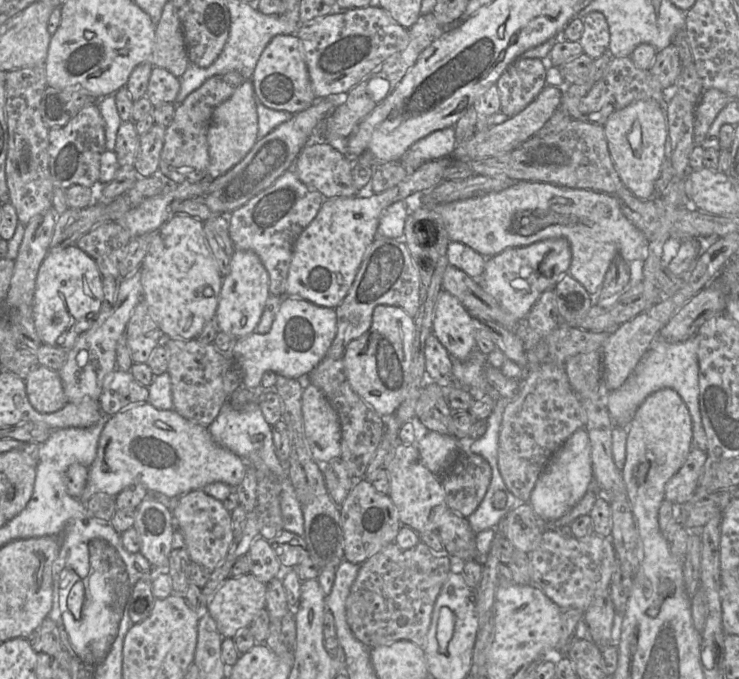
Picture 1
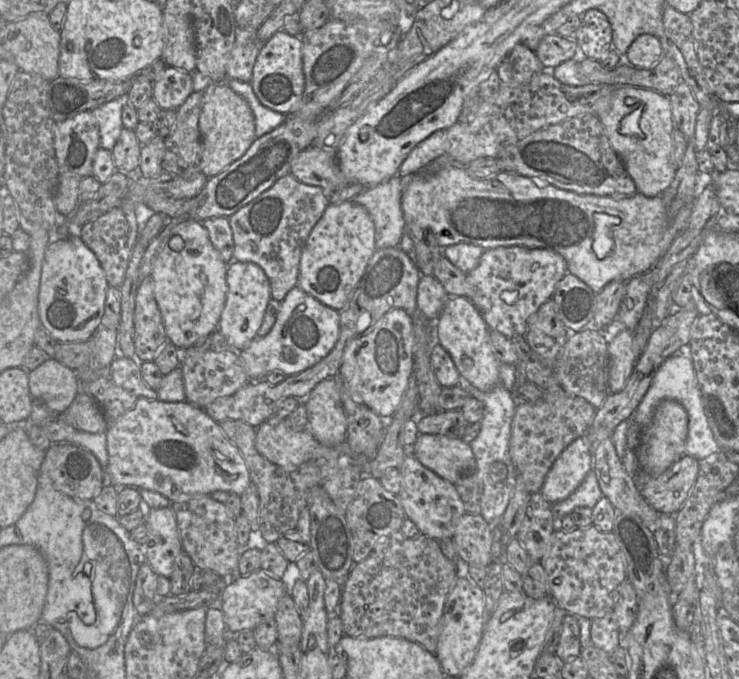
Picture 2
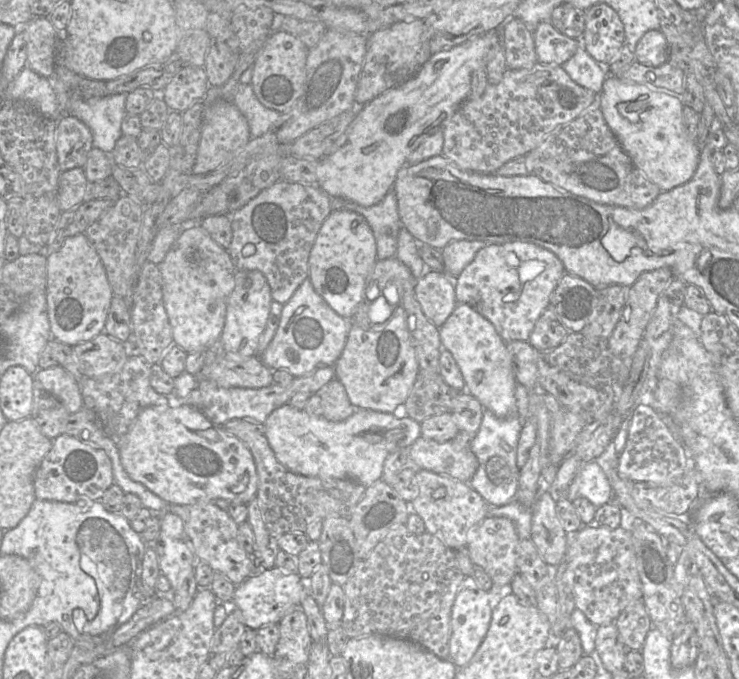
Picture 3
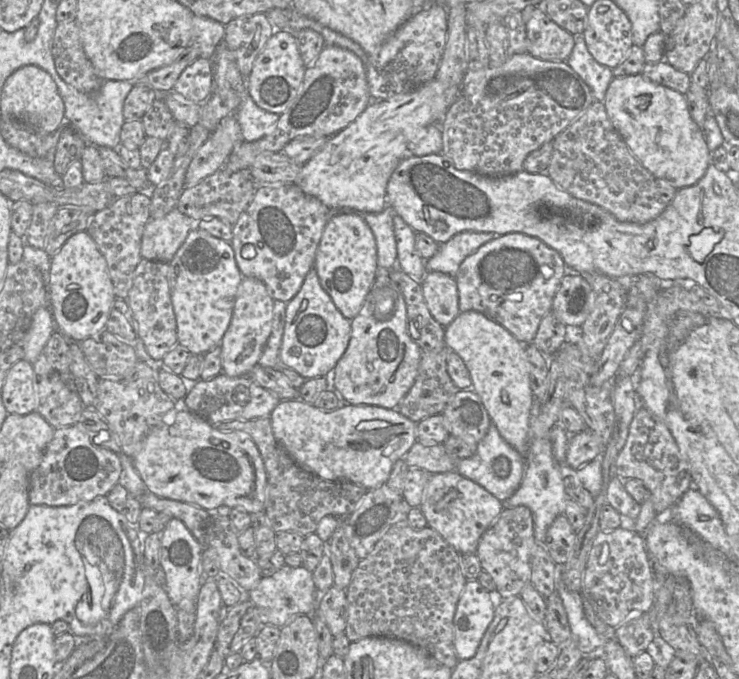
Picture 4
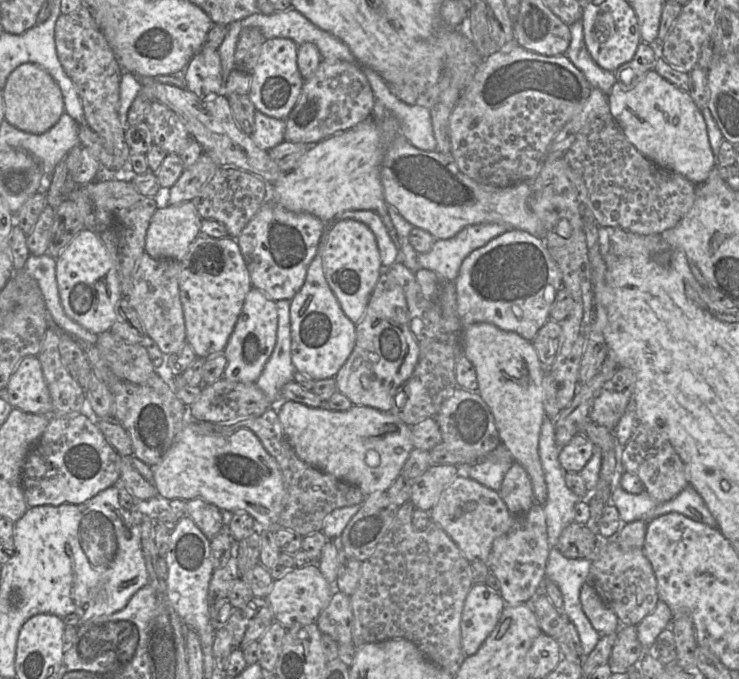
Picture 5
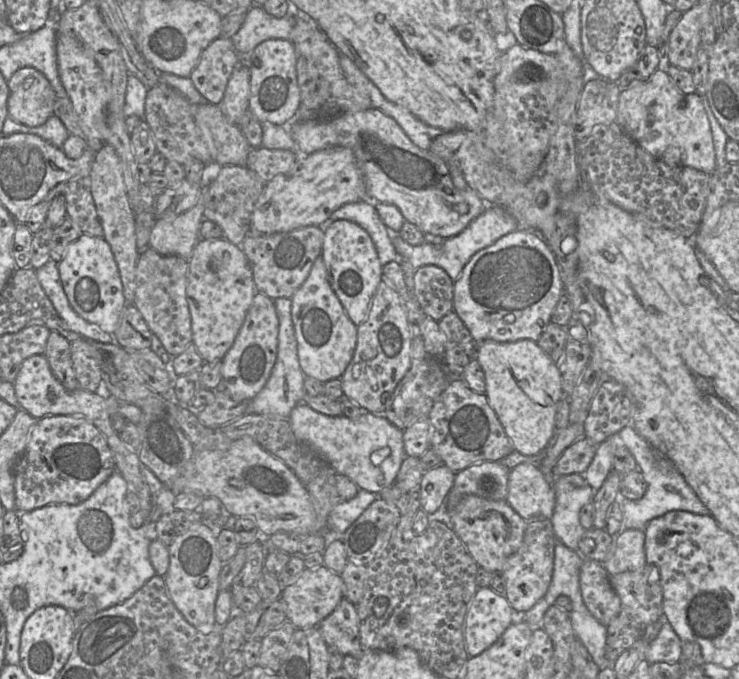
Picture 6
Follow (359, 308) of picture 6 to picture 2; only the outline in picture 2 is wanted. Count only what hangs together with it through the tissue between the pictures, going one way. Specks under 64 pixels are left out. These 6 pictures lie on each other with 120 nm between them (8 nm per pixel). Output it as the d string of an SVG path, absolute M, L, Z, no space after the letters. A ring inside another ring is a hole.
M352 200L329 203L303 245L297 286L340 312L375 251L375 226L368 211Z

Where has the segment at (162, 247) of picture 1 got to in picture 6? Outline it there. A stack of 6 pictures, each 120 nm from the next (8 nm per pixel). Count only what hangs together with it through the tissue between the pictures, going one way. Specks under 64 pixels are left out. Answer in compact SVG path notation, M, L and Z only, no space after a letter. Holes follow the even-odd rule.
M223 237L200 238L188 262L186 295L191 314L192 342L204 362L222 360L233 345L257 293L250 262L241 246Z

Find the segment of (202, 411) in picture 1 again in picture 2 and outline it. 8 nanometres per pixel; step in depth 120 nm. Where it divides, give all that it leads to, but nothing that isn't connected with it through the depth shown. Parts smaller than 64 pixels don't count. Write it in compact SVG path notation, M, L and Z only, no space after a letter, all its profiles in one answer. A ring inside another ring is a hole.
M190 347L182 350L180 368L186 401L203 409L217 398L232 395L250 381L239 352L230 348L221 351L213 348L200 351Z

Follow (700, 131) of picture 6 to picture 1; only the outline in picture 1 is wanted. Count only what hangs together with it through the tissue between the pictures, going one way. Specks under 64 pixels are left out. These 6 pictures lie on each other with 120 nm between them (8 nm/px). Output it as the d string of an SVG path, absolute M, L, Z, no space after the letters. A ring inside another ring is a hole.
M652 99L635 101L609 116L604 132L610 156L623 185L640 199L653 198L668 138L668 122L664 107Z

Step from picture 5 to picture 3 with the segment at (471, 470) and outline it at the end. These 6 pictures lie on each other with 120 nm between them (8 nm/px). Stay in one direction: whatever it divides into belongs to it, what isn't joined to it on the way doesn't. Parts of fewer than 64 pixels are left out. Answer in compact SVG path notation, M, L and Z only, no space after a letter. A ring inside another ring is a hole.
M484 408L481 425L470 447L479 466L468 483L490 506L502 506L516 499L519 479L517 448L523 424L517 414L498 418Z

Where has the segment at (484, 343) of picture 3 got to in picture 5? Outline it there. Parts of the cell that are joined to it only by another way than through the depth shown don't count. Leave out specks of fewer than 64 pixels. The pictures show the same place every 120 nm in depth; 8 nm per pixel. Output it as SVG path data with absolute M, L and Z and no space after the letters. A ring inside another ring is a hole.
M486 322L475 323L463 328L461 349L462 354L475 368L478 382L477 391L493 414L501 443L512 454L515 462L520 463L525 468L532 482L535 501L544 506L547 500L547 485L539 456L539 437L545 416L543 404L545 391L542 380L547 369L539 360L531 341L524 339L515 332L504 331Z

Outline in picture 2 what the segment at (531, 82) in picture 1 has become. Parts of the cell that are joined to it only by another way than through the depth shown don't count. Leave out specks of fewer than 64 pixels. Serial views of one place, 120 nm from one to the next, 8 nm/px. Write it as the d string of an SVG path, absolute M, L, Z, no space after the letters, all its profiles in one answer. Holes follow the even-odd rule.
M519 43L498 66L497 73L502 83L516 87L529 83L534 74L544 69L536 53Z

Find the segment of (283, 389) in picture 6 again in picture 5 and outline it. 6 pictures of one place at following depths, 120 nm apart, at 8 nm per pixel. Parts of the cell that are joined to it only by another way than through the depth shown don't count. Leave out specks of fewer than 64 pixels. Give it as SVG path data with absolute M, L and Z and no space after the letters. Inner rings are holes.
M275 301L278 315L277 337L273 352L255 382L269 400L271 407L281 401L282 387L294 381L296 371L291 359L290 301Z

